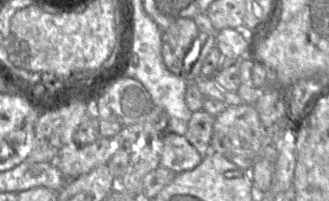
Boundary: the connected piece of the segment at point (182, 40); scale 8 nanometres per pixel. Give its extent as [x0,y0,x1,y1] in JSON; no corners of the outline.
[162,17,199,75]

